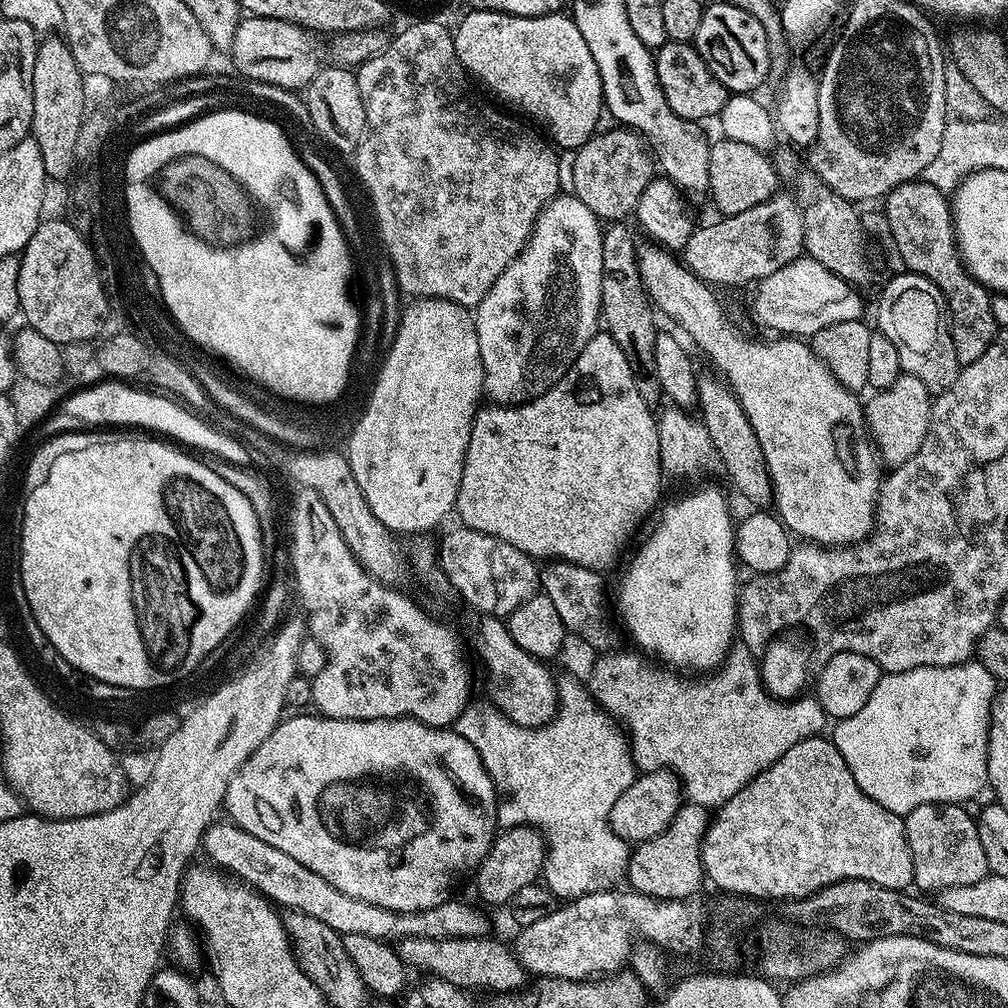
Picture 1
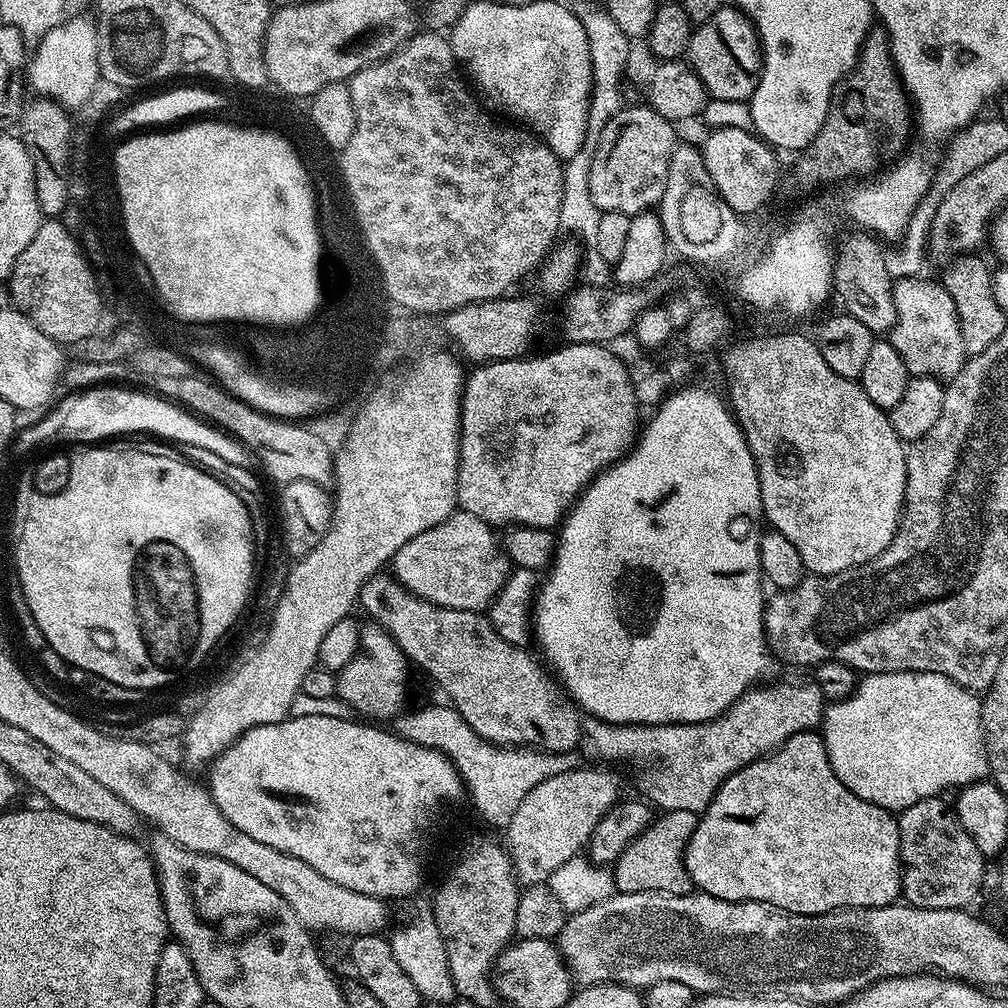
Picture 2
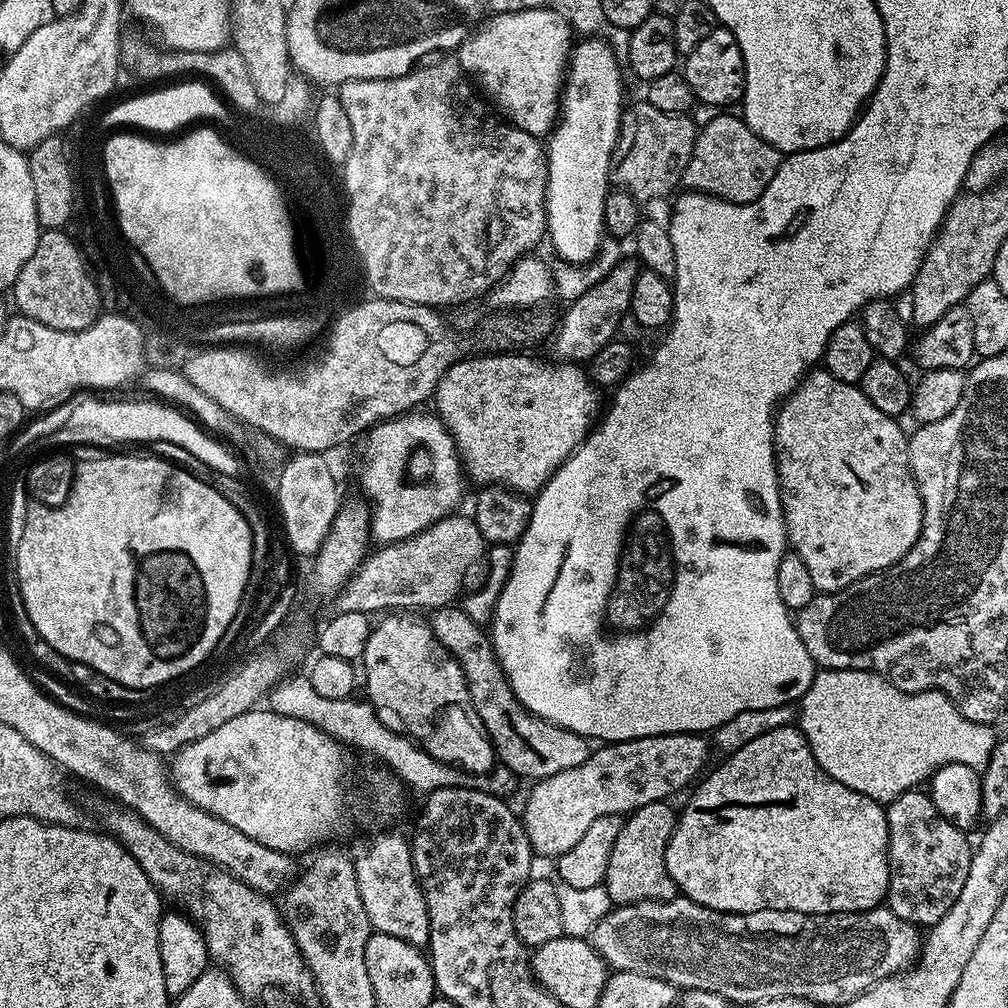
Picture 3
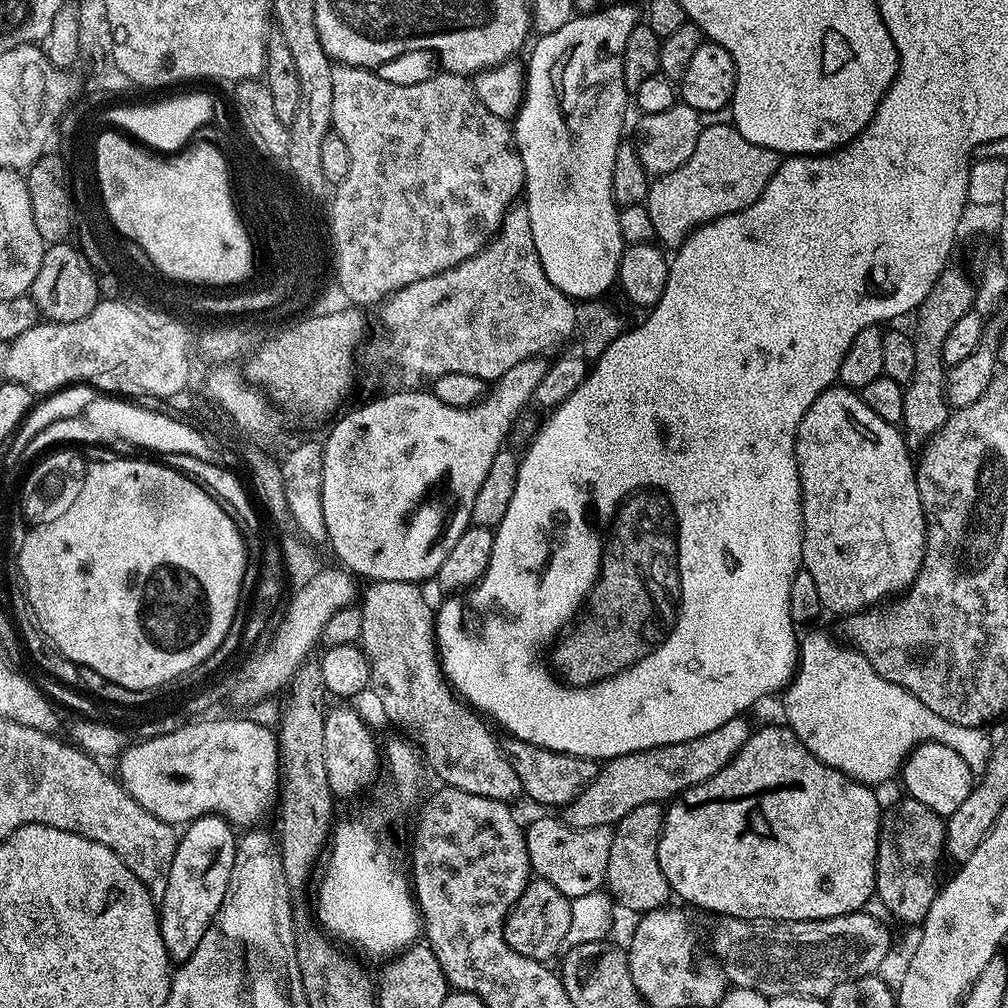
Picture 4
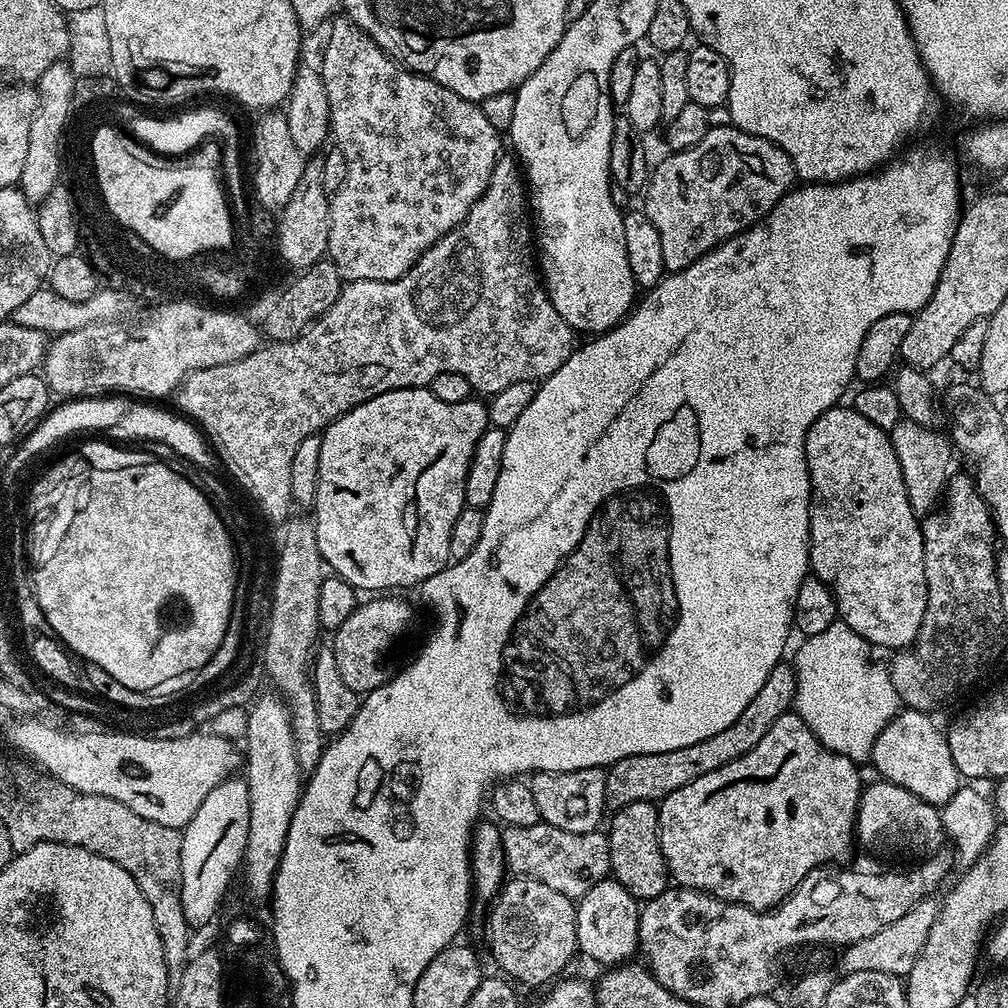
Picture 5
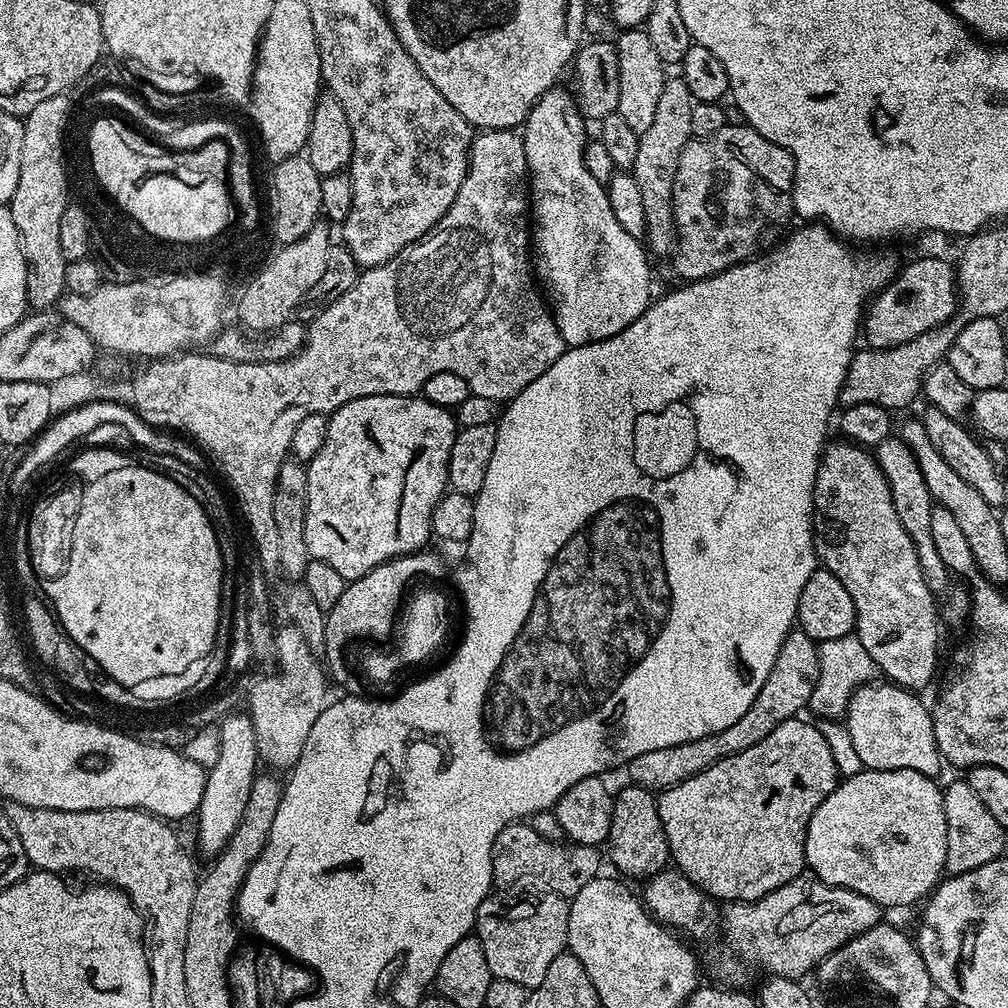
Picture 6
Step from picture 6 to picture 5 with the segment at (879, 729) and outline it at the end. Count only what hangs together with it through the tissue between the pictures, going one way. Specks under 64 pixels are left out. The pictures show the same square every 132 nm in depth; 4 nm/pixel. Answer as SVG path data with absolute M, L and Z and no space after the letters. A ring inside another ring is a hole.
M897 712L895 718L878 734L872 747L870 764L887 783L910 790L910 794L922 798L927 804L942 806L954 798L962 786L962 777L958 766L954 766L947 735L942 728L940 732L932 719L927 712Z

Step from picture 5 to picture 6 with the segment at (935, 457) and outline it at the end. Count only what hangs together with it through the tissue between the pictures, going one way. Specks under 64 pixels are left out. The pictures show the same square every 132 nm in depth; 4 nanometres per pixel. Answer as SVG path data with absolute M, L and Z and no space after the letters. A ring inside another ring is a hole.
M899 435L887 436L874 450L874 455L882 474L886 476L886 482L890 486L890 494L894 498L894 510L898 510L898 518L902 518L902 526L906 526L906 534L914 542L914 550L918 554L918 562L922 566L922 574L934 594L944 594L949 591L948 579L950 573L938 550L934 550L932 532L930 530L930 514L934 507L934 501L930 494L930 486L926 486L926 478L922 476L922 470L910 450L910 446Z

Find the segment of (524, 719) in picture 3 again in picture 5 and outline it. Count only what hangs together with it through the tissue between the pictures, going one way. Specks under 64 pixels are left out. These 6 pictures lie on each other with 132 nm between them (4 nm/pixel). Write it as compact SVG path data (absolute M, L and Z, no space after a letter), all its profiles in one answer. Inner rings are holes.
M587 768L586 770L574 770L573 772L533 772L530 776L534 803L538 806L538 814L541 821L550 826L558 826L558 830L570 830L570 834L586 834L587 832L597 831L601 827L600 819L606 816L606 772L603 768Z

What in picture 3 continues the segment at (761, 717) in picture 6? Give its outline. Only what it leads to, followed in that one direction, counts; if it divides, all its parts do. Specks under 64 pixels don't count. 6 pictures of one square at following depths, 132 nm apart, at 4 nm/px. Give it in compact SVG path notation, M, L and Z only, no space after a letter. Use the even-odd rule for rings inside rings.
M675 732L669 736L647 736L637 740L608 742L597 747L600 749L597 752L595 749L582 766L576 766L574 770L564 770L562 774L554 774L545 780L535 781L529 787L532 789L528 792L528 801L524 804L524 812L522 811L522 823L533 853L537 857L561 856L566 850L570 850L570 846L575 846L582 839L582 834L590 830L590 825L597 818L606 814L627 814L650 802L668 800L684 787L687 789L709 767L708 744L710 748L707 735L694 732Z

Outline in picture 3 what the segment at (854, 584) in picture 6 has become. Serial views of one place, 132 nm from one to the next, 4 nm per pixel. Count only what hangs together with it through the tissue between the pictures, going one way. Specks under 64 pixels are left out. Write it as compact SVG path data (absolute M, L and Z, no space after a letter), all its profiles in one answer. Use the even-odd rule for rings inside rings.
M813 370L800 381L796 391L781 403L775 418L776 422L776 473L780 475L780 501L784 507L784 524L788 527L788 543L791 551L796 552L802 562L806 562L806 570L810 570L810 578L814 578L817 593L837 592L862 578L875 572L884 572L893 568L904 555L918 542L924 517L924 503L912 477L910 454L908 453L908 436L900 429L901 421L894 416L882 414L870 398L855 384L847 384L826 370Z

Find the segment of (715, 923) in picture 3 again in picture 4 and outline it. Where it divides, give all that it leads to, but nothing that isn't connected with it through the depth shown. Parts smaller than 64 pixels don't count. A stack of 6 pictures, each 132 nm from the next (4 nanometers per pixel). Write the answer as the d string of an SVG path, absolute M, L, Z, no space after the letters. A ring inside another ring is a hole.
M868 910L851 912L825 920L734 920L724 918L716 928L714 955L731 987L758 990L766 997L811 996L827 998L836 986L860 976L879 973L880 963L888 956L892 940L888 928L875 920Z

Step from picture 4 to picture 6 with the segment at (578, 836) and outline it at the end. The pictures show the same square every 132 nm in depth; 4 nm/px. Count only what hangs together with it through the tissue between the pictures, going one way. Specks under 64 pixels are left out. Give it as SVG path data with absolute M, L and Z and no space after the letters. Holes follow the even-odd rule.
M517 822L507 824L494 838L492 847L492 866L490 879L497 889L507 890L521 882L531 882L558 893L559 896L571 898L586 886L586 882L595 880L601 875L600 856L591 844L574 844L557 842L542 838L531 823Z

